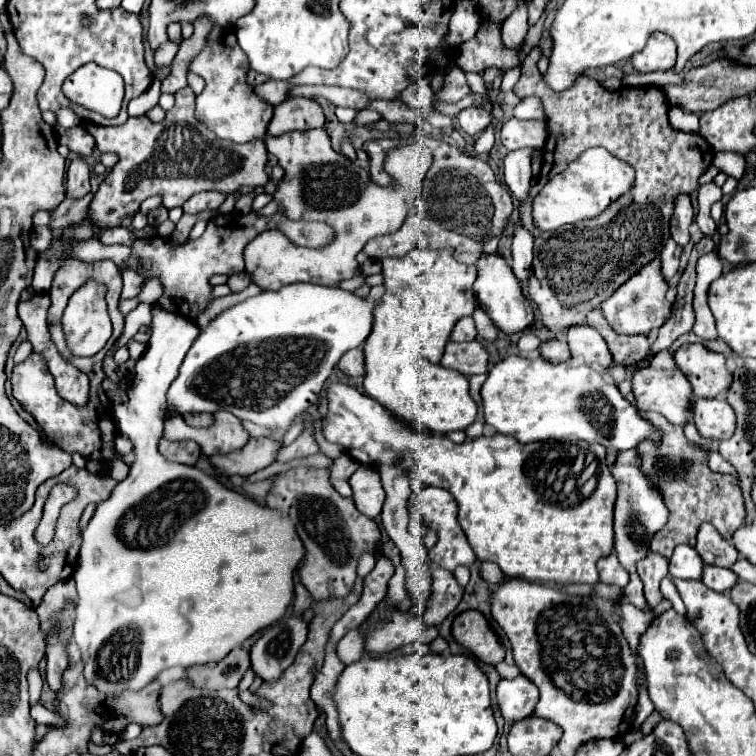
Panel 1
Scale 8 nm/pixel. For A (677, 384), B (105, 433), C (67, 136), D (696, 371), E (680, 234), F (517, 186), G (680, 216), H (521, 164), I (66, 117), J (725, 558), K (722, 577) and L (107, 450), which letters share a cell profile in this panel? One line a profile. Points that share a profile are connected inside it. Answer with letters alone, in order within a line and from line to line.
A
B L
C
D
E G
F H
I
J
K

